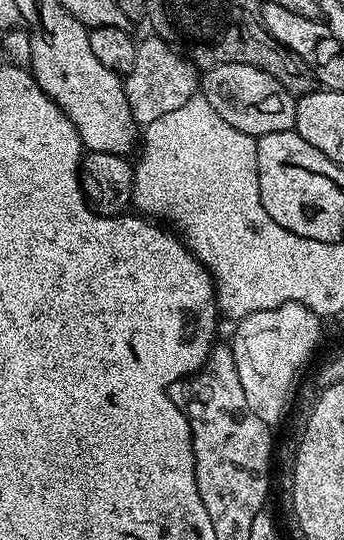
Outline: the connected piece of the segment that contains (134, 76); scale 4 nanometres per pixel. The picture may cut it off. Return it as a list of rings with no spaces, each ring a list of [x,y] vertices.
[[[149,38],[138,43],[134,69],[124,79],[132,117],[140,125],[156,121],[156,117],[164,117],[164,113],[172,113],[172,109],[180,109],[184,101],[200,91],[199,68],[181,50],[173,51],[167,40]]]

